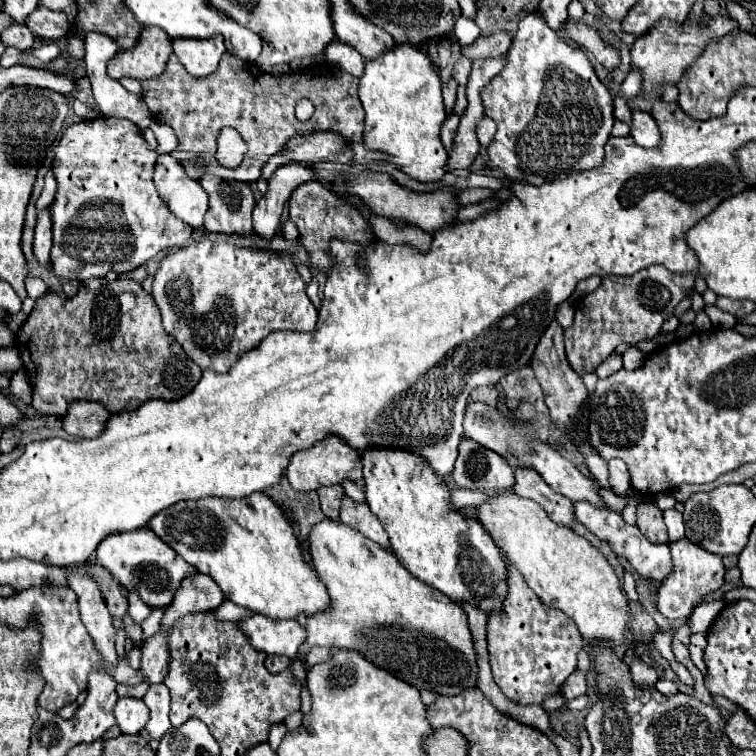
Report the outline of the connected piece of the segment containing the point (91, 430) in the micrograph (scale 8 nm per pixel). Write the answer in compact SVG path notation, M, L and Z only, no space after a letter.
M76 401L64 415L64 431L72 437L94 439L98 437L112 413L98 401Z

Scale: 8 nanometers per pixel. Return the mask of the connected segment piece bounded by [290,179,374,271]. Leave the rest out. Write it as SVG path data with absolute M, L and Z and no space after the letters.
M318 179L308 181L306 185L300 185L294 189L290 197L290 219L298 225L300 239L308 251L310 261L324 269L330 271L332 267L332 257L330 257L330 239L340 237L344 241L358 241L358 243L372 243L374 233L368 221L362 219L358 209L344 201L342 197L336 197L336 193L328 191L324 185L318 183Z

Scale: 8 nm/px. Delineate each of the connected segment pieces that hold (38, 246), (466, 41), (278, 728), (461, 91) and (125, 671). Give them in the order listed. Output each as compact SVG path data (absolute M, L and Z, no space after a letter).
M50 207L42 209L36 223L36 237L34 237L34 255L40 263L50 261L50 249L52 249L52 219L50 219Z
M458 17L456 21L456 29L454 29L454 35L460 43L460 47L466 47L466 45L472 45L478 37L482 37L482 29L468 17Z
M276 723L276 725L270 729L268 743L270 743L272 749L278 749L278 745L280 745L280 741L282 741L284 733L286 733L286 725L284 725L284 723Z
M465 86L457 88L457 98L452 114L458 117L462 117L468 105L465 89Z
M120 659L118 667L114 669L114 679L116 679L118 683L138 685L138 683L142 683L142 673L140 673L140 671L134 671L134 669L126 663L126 659Z

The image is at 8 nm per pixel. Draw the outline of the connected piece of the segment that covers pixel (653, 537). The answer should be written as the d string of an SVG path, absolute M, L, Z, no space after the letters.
M654 503L638 505L638 529L652 543L668 543L668 533L662 519L662 511Z

